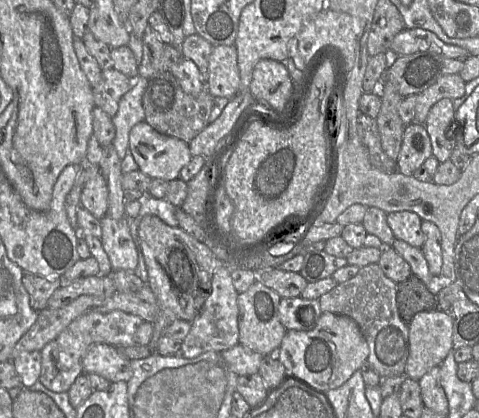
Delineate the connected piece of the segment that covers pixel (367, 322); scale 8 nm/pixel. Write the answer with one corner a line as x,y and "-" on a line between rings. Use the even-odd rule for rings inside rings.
378,263
360,268
351,279
337,284
319,299
323,312
344,315
359,326
369,346
367,362
382,377
405,375
409,356
409,323
403,321
397,308
397,283
389,279

